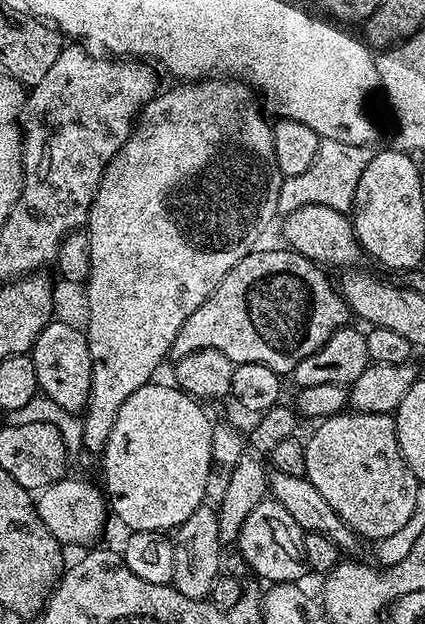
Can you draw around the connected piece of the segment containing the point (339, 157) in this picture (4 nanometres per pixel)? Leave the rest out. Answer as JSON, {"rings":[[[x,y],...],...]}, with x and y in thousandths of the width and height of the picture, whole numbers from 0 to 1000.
{"rings":[[[755,224],[748,248],[739,248],[739,261],[729,261],[711,280],[671,284],[659,292],[654,306],[654,337],[675,345],[722,329],[776,332],[800,341],[819,341],[828,332],[833,306],[842,300],[842,285],[861,261],[871,261],[878,240],[864,232],[807,232],[793,226]]]}

